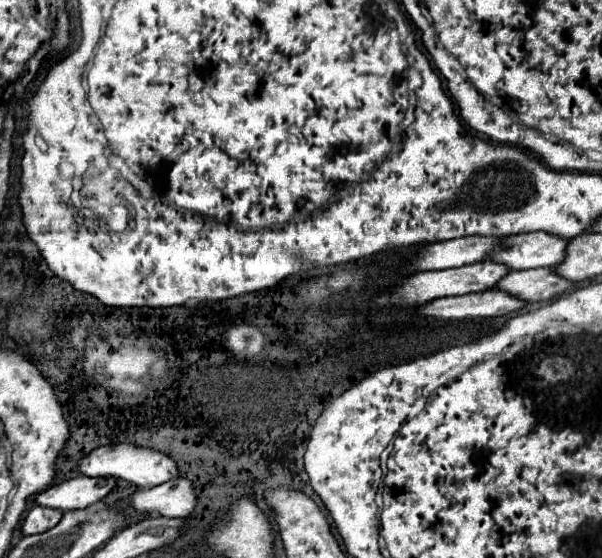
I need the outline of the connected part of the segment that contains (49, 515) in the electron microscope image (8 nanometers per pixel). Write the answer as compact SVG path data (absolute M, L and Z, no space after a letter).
M37 505L25 517L25 521L21 525L21 535L27 537L27 535L37 535L43 531L49 531L61 521L61 517L63 517L63 513L59 513L57 509L47 509L47 507Z

